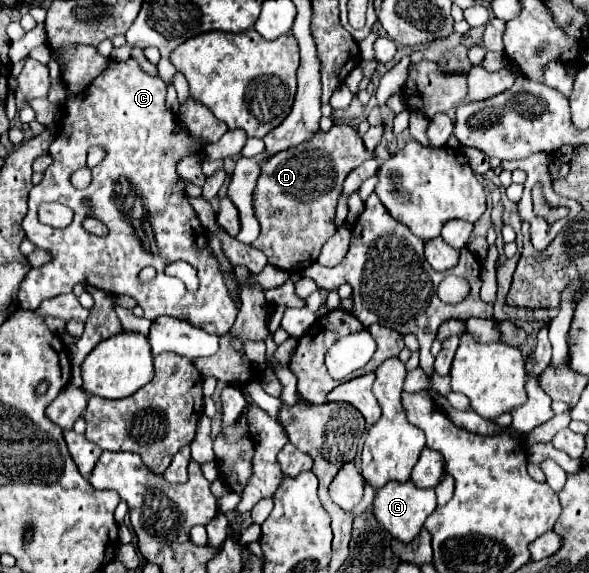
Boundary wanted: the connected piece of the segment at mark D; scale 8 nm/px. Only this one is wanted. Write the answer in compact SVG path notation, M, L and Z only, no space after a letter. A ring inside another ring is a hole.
M334 124L328 132L318 130L306 144L264 158L254 188L254 212L262 230L252 246L262 250L272 266L286 272L298 272L314 264L324 242L336 232L336 202L346 176L372 156L374 152L364 148L352 126Z

